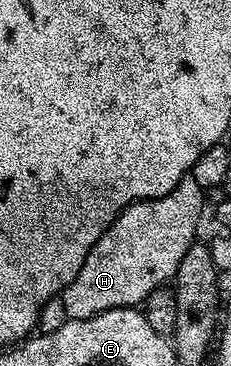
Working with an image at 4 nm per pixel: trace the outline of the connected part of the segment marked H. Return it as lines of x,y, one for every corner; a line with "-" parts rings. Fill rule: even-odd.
186,177
162,197
130,204
112,222
110,229
106,229
106,233
98,237
98,241
88,250
82,269
78,269
78,277
74,277
74,281
70,281
70,285
62,292
65,316
68,319
89,319
98,313
119,307
139,308
144,298
154,293
154,289
175,280
178,265
182,265
182,257
186,257
186,249
190,249
193,243
197,242
196,230
200,227
200,214
204,211
204,197
206,191
198,182

